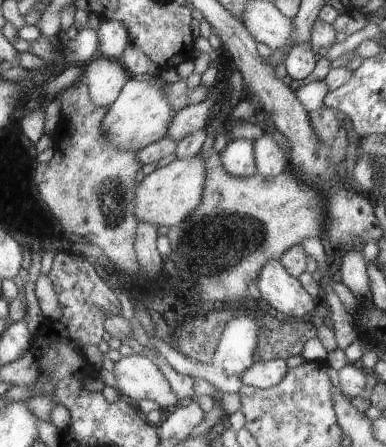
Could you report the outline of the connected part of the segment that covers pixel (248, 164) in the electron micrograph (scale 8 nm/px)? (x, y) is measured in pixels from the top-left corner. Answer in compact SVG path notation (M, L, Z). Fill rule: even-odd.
M249 139L227 141L227 145L219 155L226 172L234 176L245 177L258 173L255 148Z

